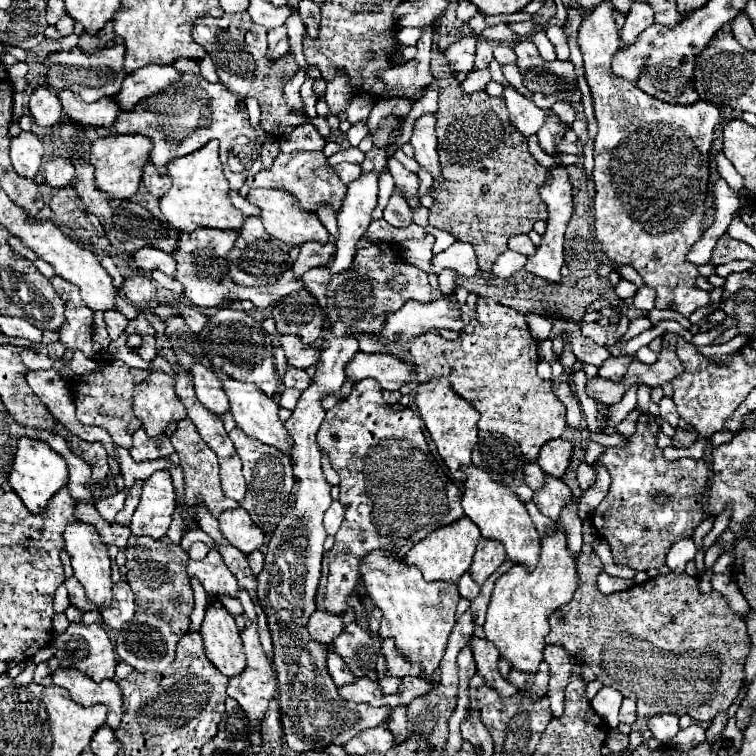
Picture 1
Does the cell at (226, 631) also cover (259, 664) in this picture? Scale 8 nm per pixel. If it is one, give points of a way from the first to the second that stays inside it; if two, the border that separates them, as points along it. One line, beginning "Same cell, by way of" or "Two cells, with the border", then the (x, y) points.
Two cells, with the border (230, 678), (242, 672), (246, 665), (246, 655), (243, 653), (239, 632)

